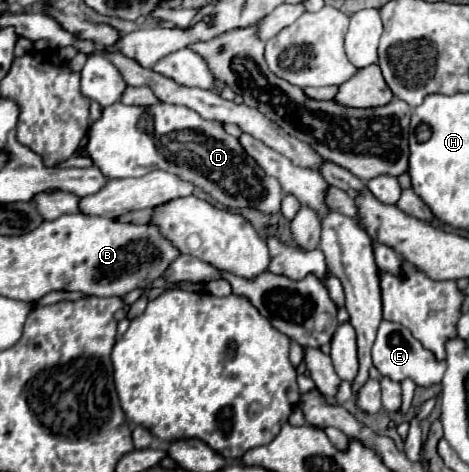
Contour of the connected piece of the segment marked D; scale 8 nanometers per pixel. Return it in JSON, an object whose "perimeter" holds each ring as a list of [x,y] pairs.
{"perimeter":[[[114,102],[102,108],[98,120],[90,122],[86,138],[88,142],[78,154],[88,156],[108,180],[144,176],[150,170],[162,168],[200,186],[228,208],[254,206],[266,214],[280,210],[284,194],[278,180],[262,172],[256,160],[238,144],[238,138],[222,130],[220,122],[202,120],[198,112],[186,106],[158,102],[144,108]]]}

